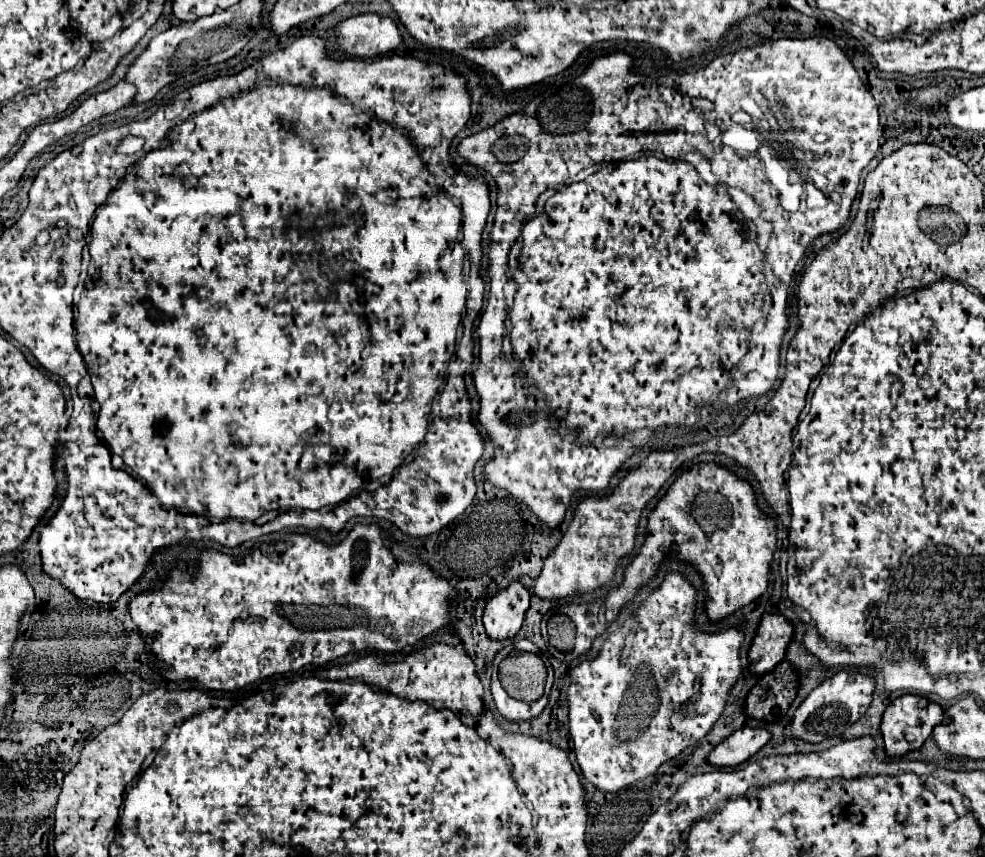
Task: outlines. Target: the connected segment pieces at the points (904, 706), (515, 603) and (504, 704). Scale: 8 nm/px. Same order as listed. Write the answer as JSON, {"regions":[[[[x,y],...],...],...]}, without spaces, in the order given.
{"regions":[[[[906,694],[896,698],[894,702],[888,704],[884,718],[882,718],[882,736],[884,736],[884,744],[886,744],[886,754],[888,756],[902,756],[910,750],[918,750],[926,738],[932,734],[934,726],[944,724],[944,708],[936,702],[928,702],[922,696],[914,696],[914,694]]],[[[512,582],[496,592],[484,608],[484,628],[494,640],[514,638],[522,628],[524,614],[530,606],[530,590],[522,582]]],[[[494,670],[494,674],[492,674],[492,696],[494,696],[494,702],[496,702],[498,712],[500,712],[506,720],[516,720],[516,722],[520,722],[520,720],[530,720],[530,718],[538,716],[538,714],[544,710],[546,702],[548,702],[548,696],[546,696],[546,694],[542,694],[540,700],[536,700],[536,702],[532,702],[532,704],[508,696],[506,690],[500,686],[498,672],[496,672],[496,670]]]]}

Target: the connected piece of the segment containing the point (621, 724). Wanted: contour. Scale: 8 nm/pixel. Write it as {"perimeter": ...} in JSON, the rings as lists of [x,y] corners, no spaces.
{"perimeter":[[[668,572],[658,588],[640,604],[636,614],[620,624],[592,660],[570,670],[568,720],[576,760],[582,776],[602,792],[618,792],[658,770],[660,764],[678,756],[684,748],[702,740],[718,722],[732,686],[738,682],[742,628],[726,628],[714,634],[700,632],[694,622],[696,588],[680,574]]]}

